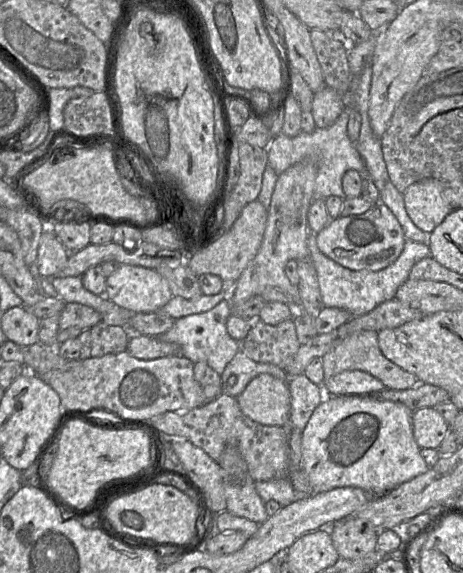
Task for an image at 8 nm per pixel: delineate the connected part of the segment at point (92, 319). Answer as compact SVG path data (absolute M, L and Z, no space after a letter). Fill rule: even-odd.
M66 303L60 313L57 332L57 344L77 338L80 333L102 321L99 312L79 303Z

